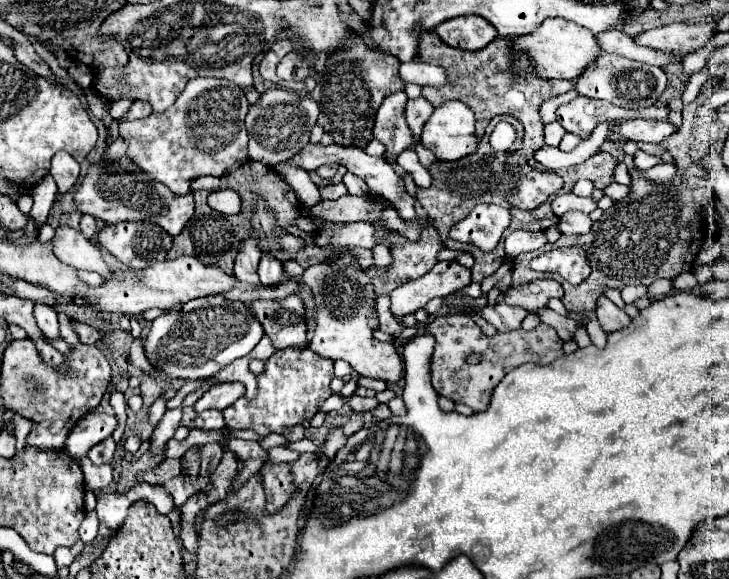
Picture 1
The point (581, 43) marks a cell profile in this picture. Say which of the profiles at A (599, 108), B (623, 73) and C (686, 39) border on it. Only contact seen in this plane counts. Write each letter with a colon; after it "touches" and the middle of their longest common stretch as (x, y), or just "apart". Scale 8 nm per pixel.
A: apart
B: touches (587, 66)
C: apart

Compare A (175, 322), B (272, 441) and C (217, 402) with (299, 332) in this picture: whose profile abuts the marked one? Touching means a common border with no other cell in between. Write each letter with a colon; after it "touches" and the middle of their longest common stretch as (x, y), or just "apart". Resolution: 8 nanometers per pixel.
A: touches (257, 318)
B: apart
C: apart

